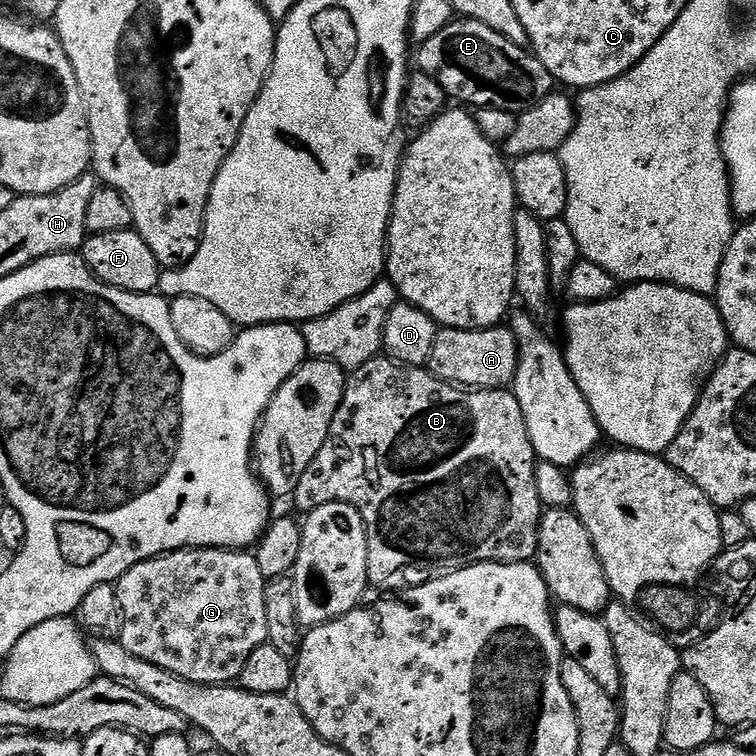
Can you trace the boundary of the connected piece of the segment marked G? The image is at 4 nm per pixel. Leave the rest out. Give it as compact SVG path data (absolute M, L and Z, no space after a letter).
M185 548L178 552L167 552L165 556L156 556L152 560L138 562L122 578L115 583L118 602L122 602L122 630L118 637L120 644L134 654L134 658L142 658L146 662L154 662L154 666L162 666L162 670L170 670L170 674L178 674L178 678L186 678L186 682L199 684L227 684L239 681L242 666L246 666L246 658L254 654L258 646L268 643L266 634L266 590L262 570L258 570L255 555L248 550L231 548Z

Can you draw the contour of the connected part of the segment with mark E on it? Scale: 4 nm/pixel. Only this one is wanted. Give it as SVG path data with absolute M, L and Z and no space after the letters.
M467 18L453 19L434 38L430 38L425 44L419 45L414 60L418 63L419 71L433 76L442 86L442 90L448 93L453 101L473 109L482 106L498 106L498 110L506 110L513 114L519 114L533 108L538 102L542 102L554 91L554 81L550 70L542 66L542 62L528 48L518 46L510 42L510 38L502 38L498 30L490 30L490 26L482 26L482 22Z

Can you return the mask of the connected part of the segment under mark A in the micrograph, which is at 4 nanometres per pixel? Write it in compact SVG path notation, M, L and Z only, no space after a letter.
M441 327L434 338L434 350L426 365L440 380L461 388L503 388L511 385L518 368L516 339L511 327L446 328Z

